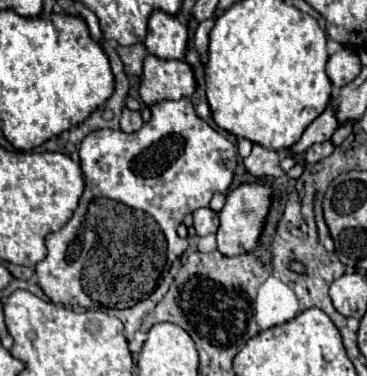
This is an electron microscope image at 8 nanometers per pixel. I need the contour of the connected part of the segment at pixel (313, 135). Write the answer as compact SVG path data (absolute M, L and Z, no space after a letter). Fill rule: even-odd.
M329 104L327 110L325 110L321 116L317 116L317 118L307 126L307 130L305 130L303 136L301 136L301 140L291 148L291 152L293 152L293 154L299 154L299 152L305 152L311 144L329 140L337 128L339 128L337 106L335 106L335 104Z

